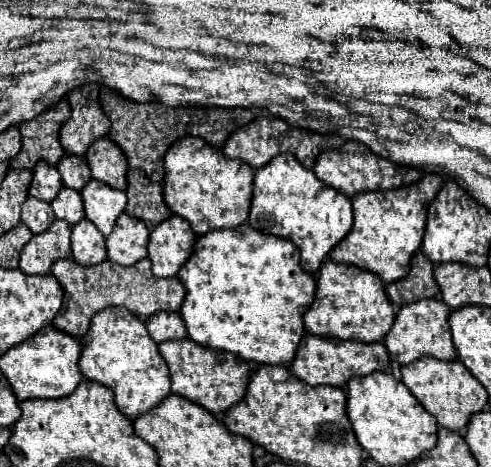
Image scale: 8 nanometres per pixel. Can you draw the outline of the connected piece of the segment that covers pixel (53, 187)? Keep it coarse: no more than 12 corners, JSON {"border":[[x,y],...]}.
{"border":[[39,161],[29,195],[51,203],[61,191],[59,171]]}

